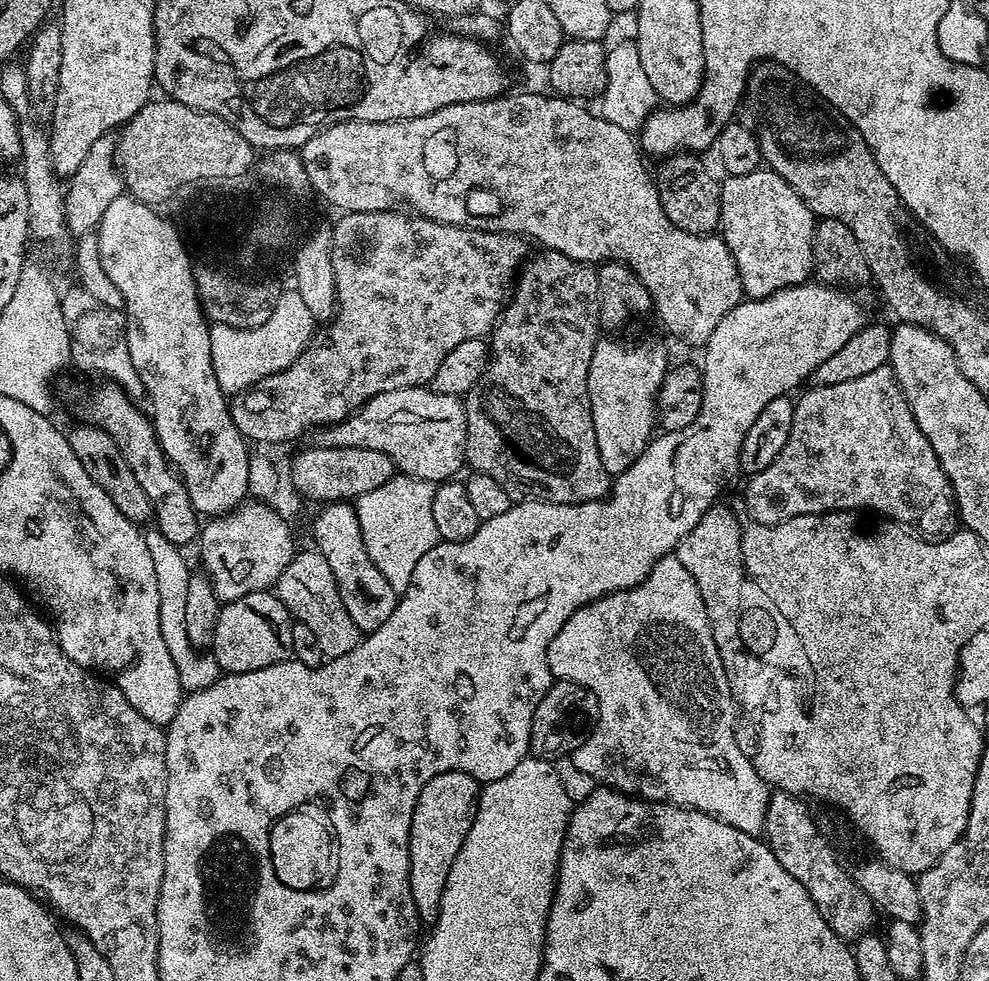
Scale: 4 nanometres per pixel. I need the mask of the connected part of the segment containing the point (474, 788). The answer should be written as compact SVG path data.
M447 772L430 778L430 782L422 786L422 794L418 794L414 818L410 822L410 894L414 894L414 906L425 925L431 926L436 922L442 890L446 886L446 878L450 878L450 866L454 866L458 850L462 850L462 842L466 842L466 834L470 834L470 826L474 822L480 789L481 785L470 774Z

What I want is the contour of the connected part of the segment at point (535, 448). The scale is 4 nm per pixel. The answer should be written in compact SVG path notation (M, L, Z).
M540 250L537 256L529 255L525 259L515 281L514 287L510 292L510 299L500 310L500 319L496 321L490 333L490 359L486 370L482 374L482 378L478 378L478 382L473 386L464 400L464 413L466 414L466 450L464 458L467 467L473 473L481 472L490 478L494 478L494 482L498 482L498 486L502 486L502 490L506 490L506 494L513 502L522 500L544 500L547 504L581 504L582 502L590 502L591 500L602 500L607 497L613 482L613 477L609 476L606 466L602 466L602 458L598 458L598 442L594 438L594 418L590 418L590 396L586 394L586 374L590 370L590 358L594 354L594 346L596 341L601 339L602 329L600 326L600 299L598 298L598 278L596 277L596 268L591 264L583 264L574 258L566 258L566 254L561 252L553 252L551 250Z

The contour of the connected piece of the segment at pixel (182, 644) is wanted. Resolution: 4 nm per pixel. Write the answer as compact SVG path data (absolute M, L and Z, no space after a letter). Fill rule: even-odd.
M152 526L144 532L144 541L150 550L150 558L154 558L154 579L158 582L158 622L162 626L162 638L166 641L166 650L170 650L170 658L174 658L174 666L178 670L181 689L185 693L197 692L210 686L222 675L218 662L210 654L201 654L190 642L186 634L186 593L193 573L188 569L188 560L183 556L181 545L170 542L162 535L159 528Z

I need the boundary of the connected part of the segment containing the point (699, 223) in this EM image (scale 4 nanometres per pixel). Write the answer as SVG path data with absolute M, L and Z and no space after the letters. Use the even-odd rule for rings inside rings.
M678 151L663 157L659 161L660 173L654 179L658 188L658 198L662 202L662 210L666 210L666 218L674 222L682 230L690 230L692 234L707 236L721 227L720 222L720 185L719 179L708 173L708 168L699 160L699 155L691 151Z

